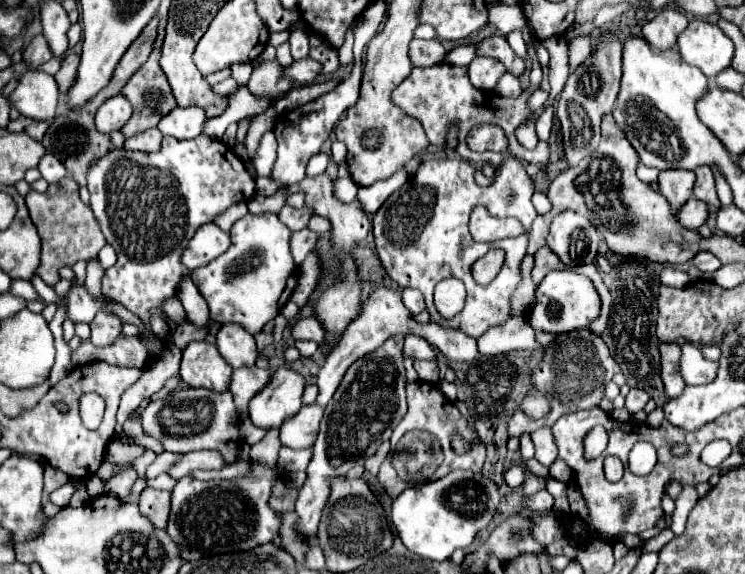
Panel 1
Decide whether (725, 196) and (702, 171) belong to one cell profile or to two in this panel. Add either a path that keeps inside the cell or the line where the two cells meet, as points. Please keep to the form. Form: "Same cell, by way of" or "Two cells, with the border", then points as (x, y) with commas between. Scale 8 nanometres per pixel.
Two cells, with the border (711, 167), (712, 173), (714, 174), (716, 191), (721, 203), (721, 207)

